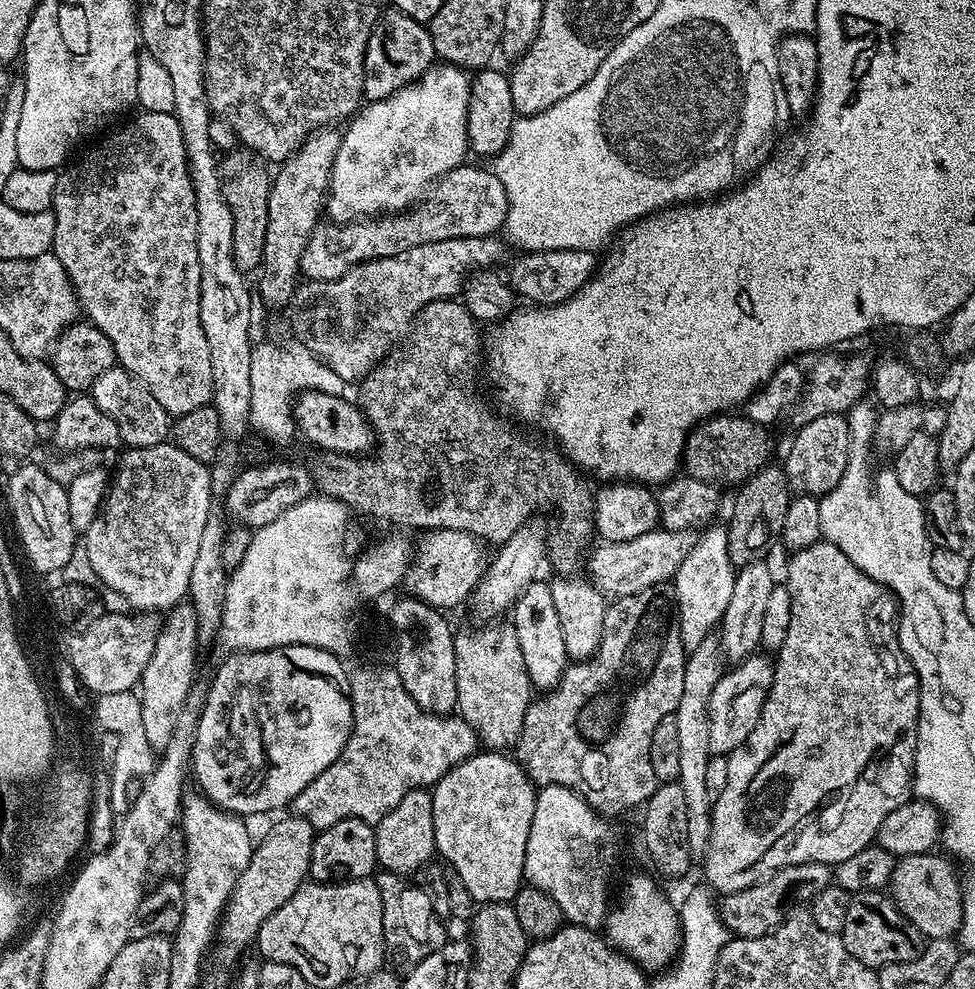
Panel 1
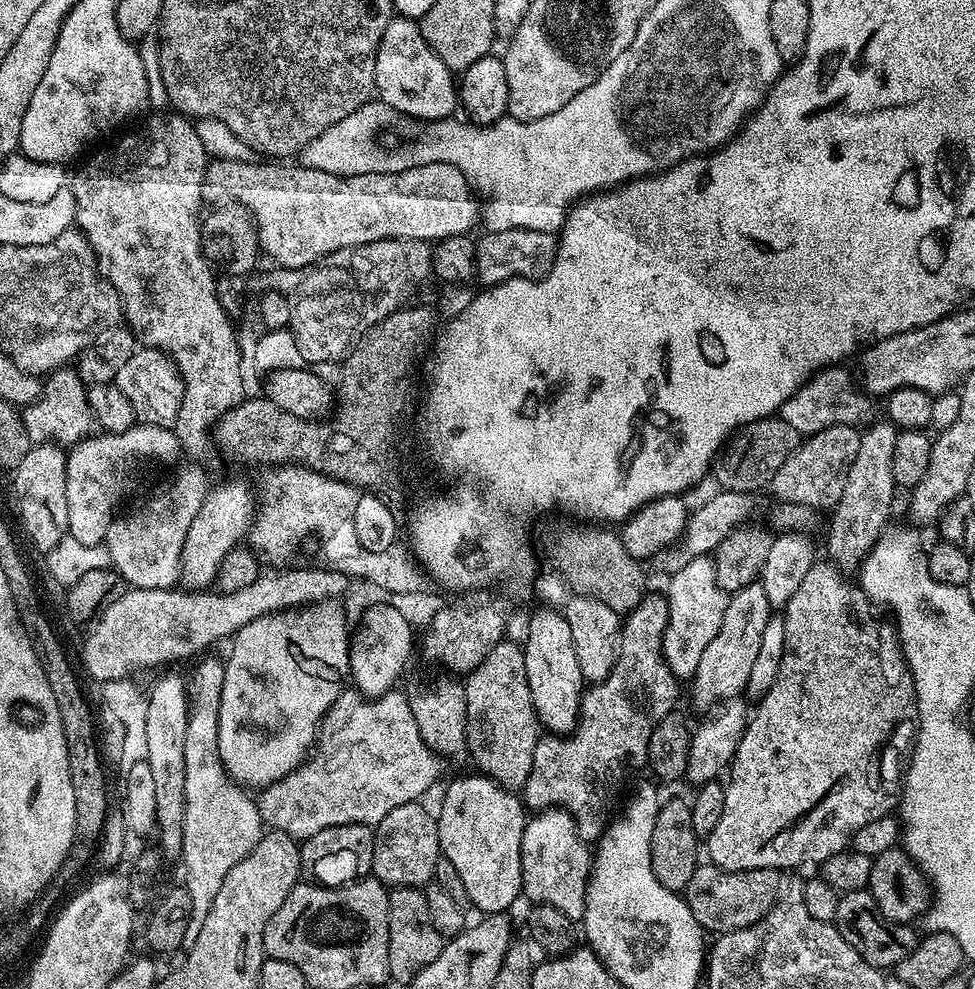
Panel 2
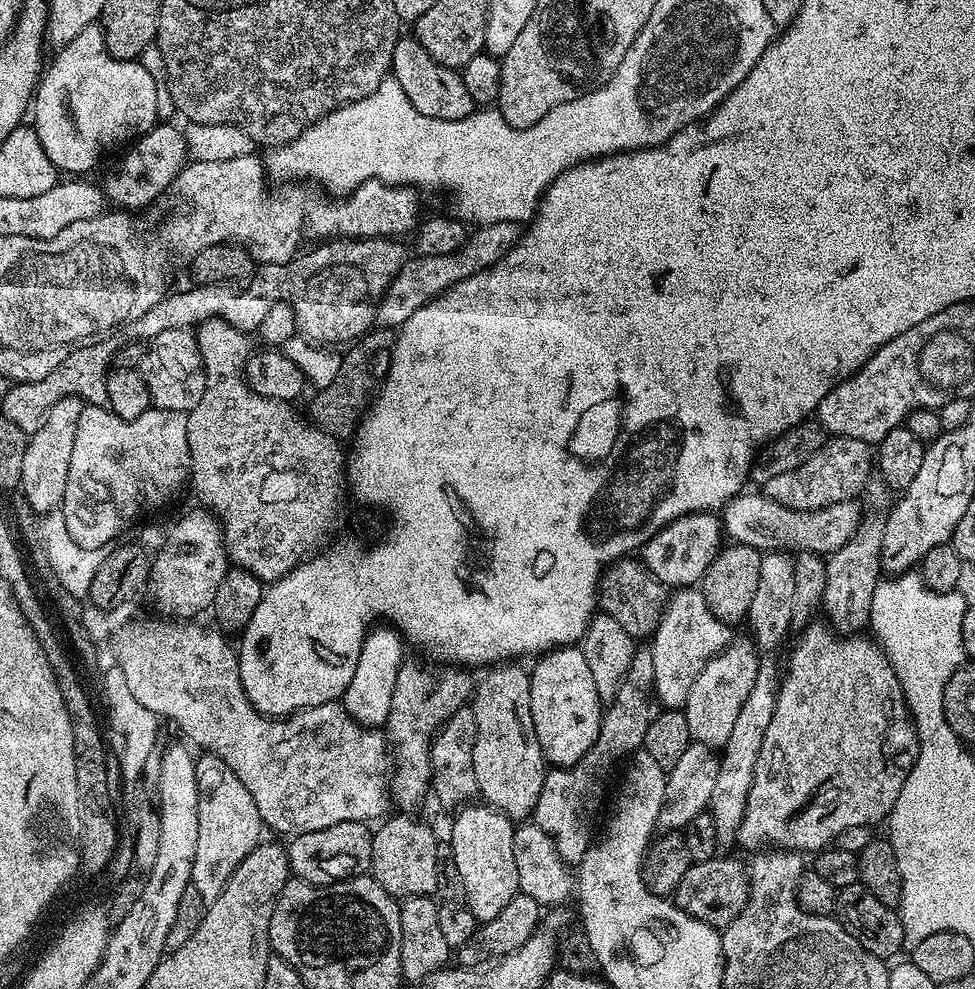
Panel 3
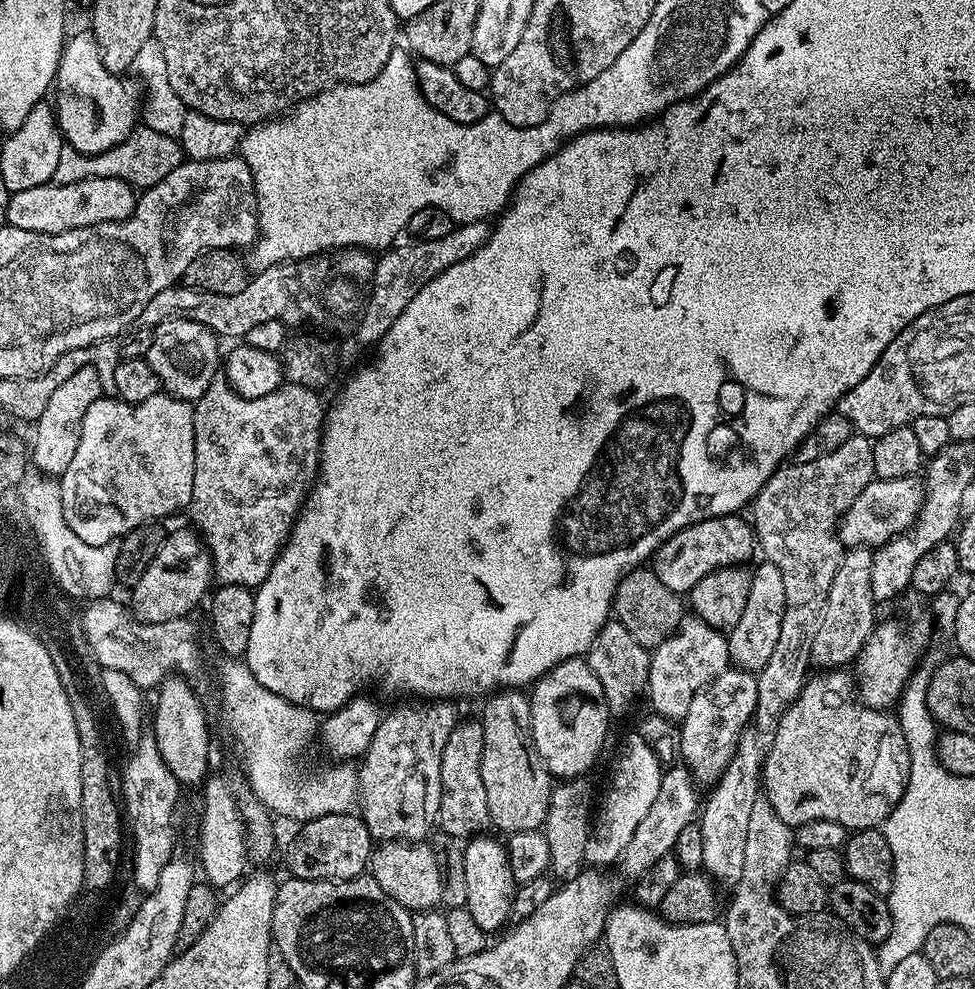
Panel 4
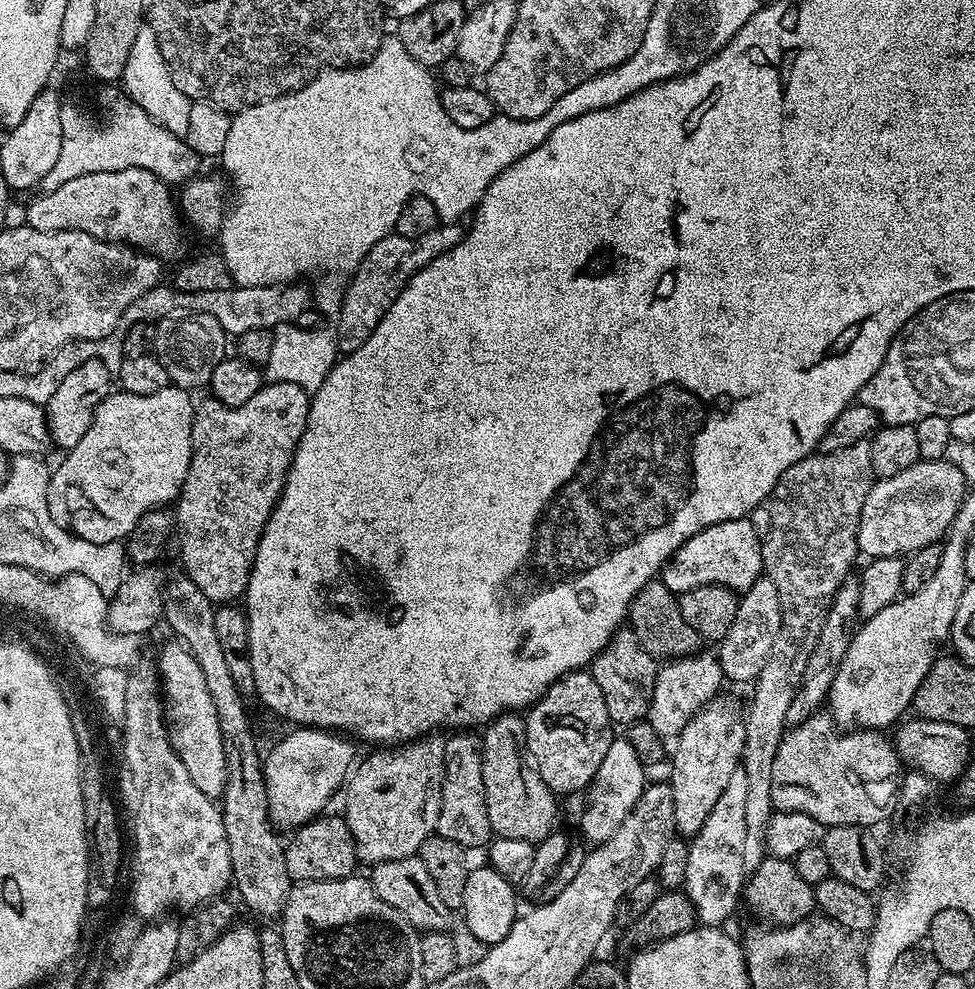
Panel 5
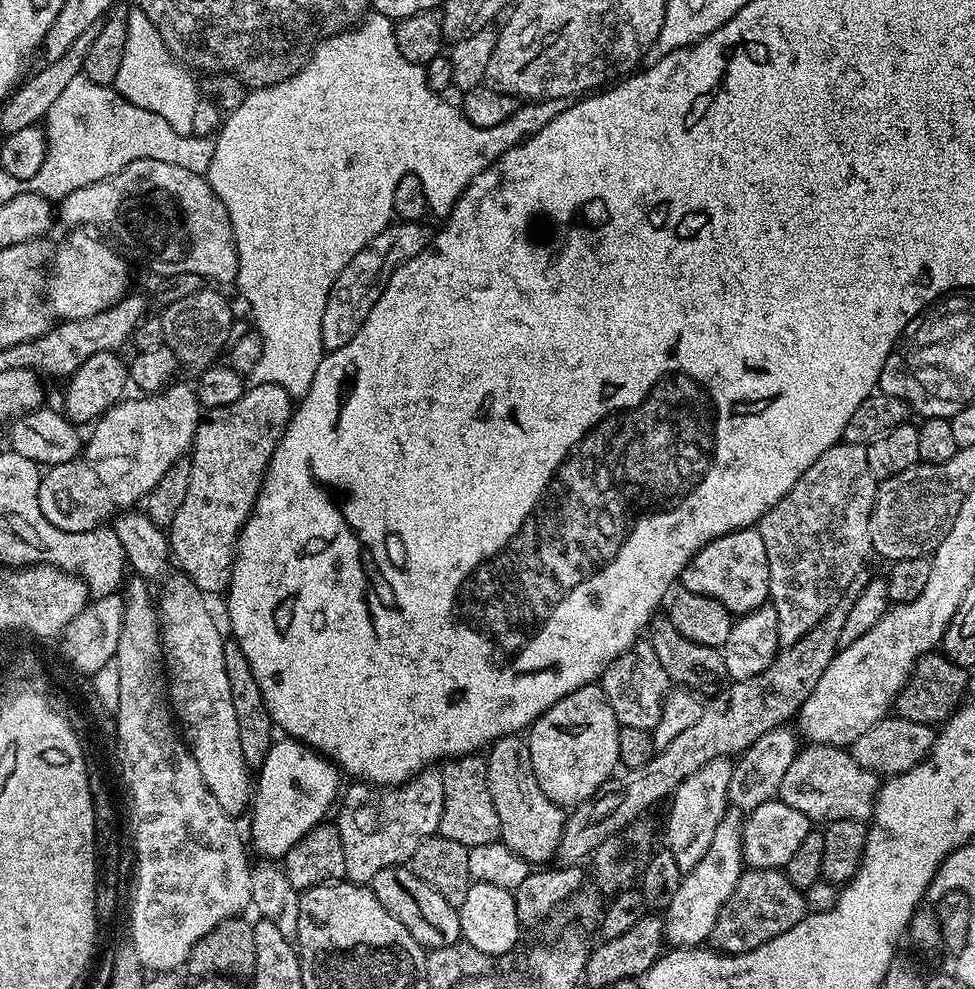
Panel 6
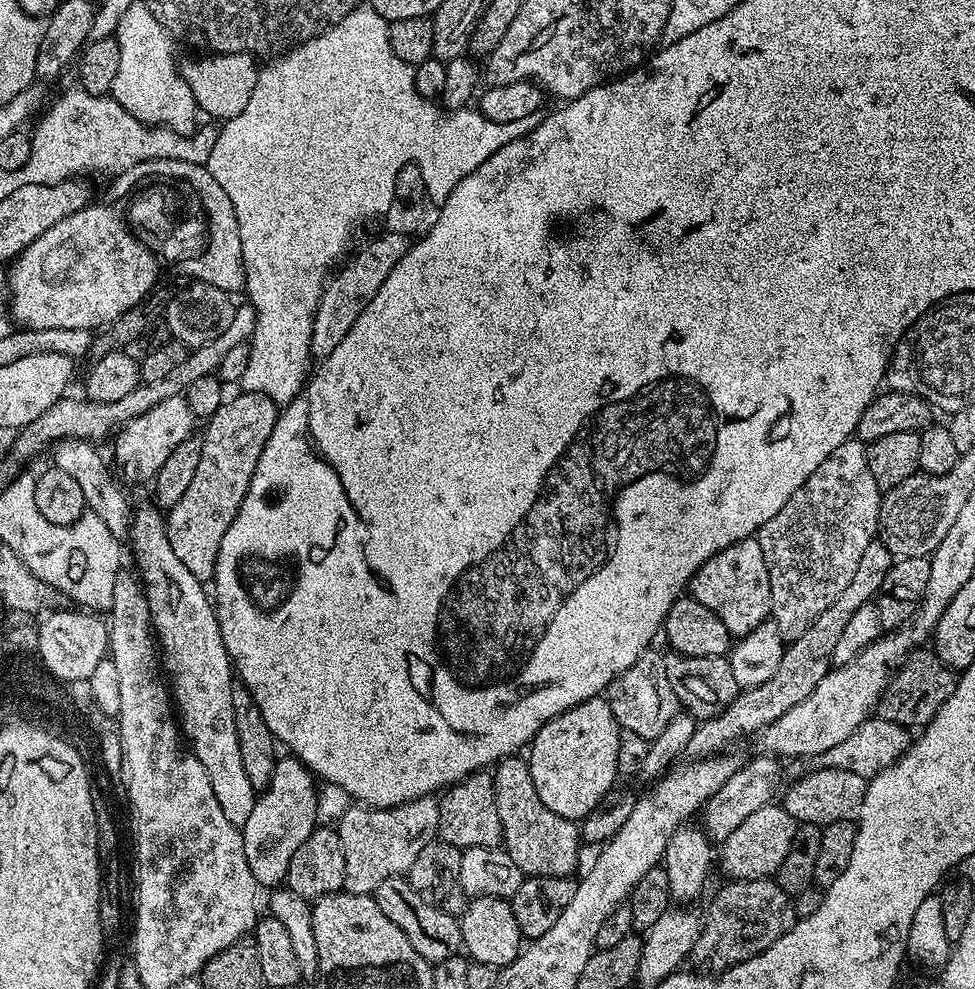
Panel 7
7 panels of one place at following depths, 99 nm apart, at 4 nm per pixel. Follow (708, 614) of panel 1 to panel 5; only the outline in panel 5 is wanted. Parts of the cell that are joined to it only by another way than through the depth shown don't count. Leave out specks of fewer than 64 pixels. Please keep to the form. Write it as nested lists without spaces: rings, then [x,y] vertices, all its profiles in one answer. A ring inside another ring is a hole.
[[[701,650],[690,656],[681,656],[659,665],[654,682],[654,698],[650,702],[647,719],[654,730],[665,738],[679,737],[680,731],[689,724],[709,702],[716,699],[726,681],[719,655],[712,656]]]

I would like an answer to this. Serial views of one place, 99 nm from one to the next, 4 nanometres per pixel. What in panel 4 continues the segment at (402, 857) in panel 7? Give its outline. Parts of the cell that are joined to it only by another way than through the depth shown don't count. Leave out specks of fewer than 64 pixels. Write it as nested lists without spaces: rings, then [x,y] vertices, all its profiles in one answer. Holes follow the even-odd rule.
[[[431,698],[412,703],[416,704],[398,705],[381,719],[376,736],[358,764],[358,815],[376,842],[423,841],[440,815],[442,750],[446,750],[446,738],[458,723],[455,703]]]

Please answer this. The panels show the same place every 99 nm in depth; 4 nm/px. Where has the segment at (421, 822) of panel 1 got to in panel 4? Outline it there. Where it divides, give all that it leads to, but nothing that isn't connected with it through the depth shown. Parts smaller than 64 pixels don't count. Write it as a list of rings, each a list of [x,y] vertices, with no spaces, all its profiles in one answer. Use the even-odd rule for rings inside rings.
[[[386,840],[377,843],[372,849],[370,875],[386,890],[394,902],[398,902],[409,912],[427,912],[435,909],[442,898],[444,877],[435,852],[424,842],[411,840]]]

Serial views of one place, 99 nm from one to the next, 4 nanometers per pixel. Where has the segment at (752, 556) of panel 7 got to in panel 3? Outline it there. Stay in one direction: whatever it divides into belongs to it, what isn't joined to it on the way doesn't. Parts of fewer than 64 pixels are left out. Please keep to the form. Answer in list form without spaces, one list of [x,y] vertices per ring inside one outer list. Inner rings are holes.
[[[690,512],[654,533],[642,549],[642,562],[650,574],[672,590],[699,585],[722,547],[722,524],[714,517],[712,512]]]

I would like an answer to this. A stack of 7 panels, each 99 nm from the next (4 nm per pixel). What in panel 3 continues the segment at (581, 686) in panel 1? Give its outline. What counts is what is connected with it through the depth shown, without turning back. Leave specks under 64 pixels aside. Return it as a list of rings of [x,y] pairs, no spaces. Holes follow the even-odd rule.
[[[640,646],[630,662],[630,670],[620,683],[618,694],[603,709],[594,746],[590,746],[590,750],[577,764],[552,766],[545,771],[542,794],[538,794],[531,819],[556,843],[558,854],[565,864],[575,865],[588,852],[594,840],[592,823],[604,800],[608,775],[624,755],[627,757],[635,753],[643,745],[646,730],[650,728],[650,722],[654,722],[657,711],[652,650],[651,647]]]

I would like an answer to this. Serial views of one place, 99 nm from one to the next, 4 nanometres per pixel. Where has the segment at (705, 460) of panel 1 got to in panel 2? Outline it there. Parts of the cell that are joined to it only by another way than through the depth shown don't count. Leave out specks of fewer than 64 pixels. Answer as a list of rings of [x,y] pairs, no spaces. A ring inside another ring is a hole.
[[[779,415],[770,416],[766,420],[755,420],[746,427],[739,429],[729,439],[726,447],[714,461],[714,476],[720,483],[719,487],[726,492],[747,492],[756,494],[760,487],[767,485],[772,476],[798,450],[802,437],[790,422],[780,419]]]

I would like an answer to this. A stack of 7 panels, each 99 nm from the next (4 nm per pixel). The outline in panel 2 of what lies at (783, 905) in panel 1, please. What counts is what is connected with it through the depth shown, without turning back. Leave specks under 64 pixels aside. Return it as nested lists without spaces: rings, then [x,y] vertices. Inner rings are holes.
[[[704,862],[694,870],[694,874],[688,885],[684,887],[682,895],[705,933],[723,934],[746,926],[754,926],[754,922],[761,920],[776,905],[776,897],[782,891],[780,876],[781,873],[775,868],[747,868],[744,872],[727,872],[714,863]]]

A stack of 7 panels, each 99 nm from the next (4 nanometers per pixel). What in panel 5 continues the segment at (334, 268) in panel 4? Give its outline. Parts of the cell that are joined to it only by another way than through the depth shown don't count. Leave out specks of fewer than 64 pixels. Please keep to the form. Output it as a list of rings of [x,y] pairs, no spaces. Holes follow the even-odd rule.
[[[161,282],[156,287],[146,290],[142,298],[135,300],[126,310],[123,318],[125,325],[136,323],[156,324],[162,318],[179,313],[181,310],[205,312],[216,316],[229,337],[235,338],[246,334],[246,330],[275,330],[281,324],[299,321],[300,315],[310,308],[310,292],[303,288],[303,283],[289,282],[283,286],[267,284],[241,288],[233,286],[226,290],[206,290],[205,292],[178,292],[167,283]]]

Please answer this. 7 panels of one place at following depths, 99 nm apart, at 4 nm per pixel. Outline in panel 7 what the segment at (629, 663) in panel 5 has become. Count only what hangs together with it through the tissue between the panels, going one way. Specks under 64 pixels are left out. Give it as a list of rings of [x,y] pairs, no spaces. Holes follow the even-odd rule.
[[[649,650],[643,652],[622,674],[611,680],[606,689],[606,699],[610,710],[614,710],[614,718],[621,728],[634,730],[634,734],[642,734],[642,738],[652,741],[670,726],[670,722],[681,711],[678,698],[670,687],[670,678],[666,678],[665,653]]]

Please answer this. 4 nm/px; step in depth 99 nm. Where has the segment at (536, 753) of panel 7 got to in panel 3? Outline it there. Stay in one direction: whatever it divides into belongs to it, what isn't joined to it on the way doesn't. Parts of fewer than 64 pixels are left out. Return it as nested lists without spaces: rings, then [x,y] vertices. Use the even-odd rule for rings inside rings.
[[[561,646],[543,653],[536,662],[530,668],[530,714],[534,718],[534,734],[549,765],[577,764],[590,750],[590,746],[594,746],[602,715],[602,701],[598,690],[594,690],[594,678],[590,675],[584,649],[580,646]]]

